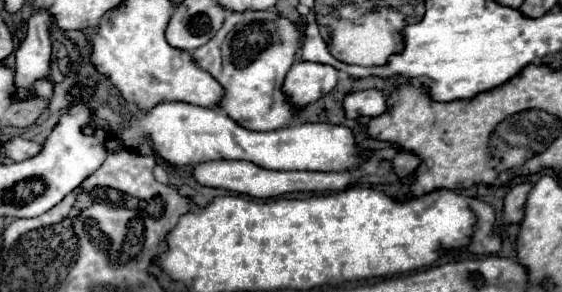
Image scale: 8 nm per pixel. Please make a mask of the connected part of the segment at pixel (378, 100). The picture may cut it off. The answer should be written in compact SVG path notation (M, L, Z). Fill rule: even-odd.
M365 89L365 91L355 91L349 93L343 101L345 113L351 119L357 119L359 113L367 117L377 117L385 111L387 107L387 95L379 89Z

